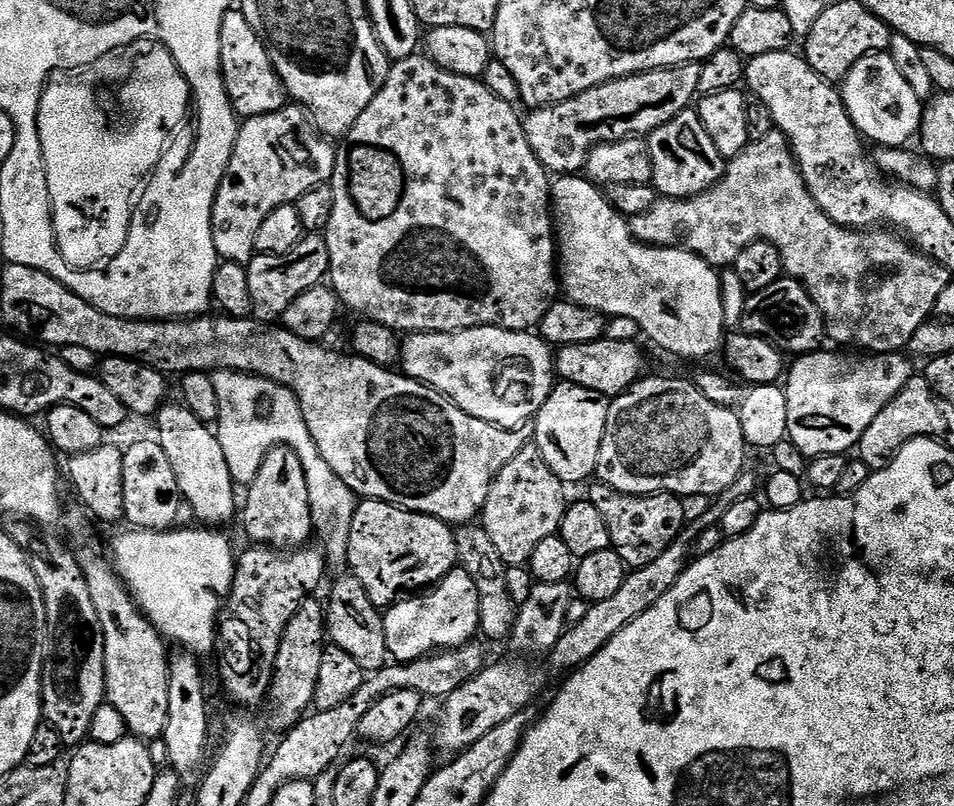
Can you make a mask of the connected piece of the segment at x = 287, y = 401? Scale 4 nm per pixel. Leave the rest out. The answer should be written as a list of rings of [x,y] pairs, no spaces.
[[[220,370],[212,376],[214,386],[218,390],[218,406],[220,407],[220,418],[214,425],[214,431],[218,442],[222,442],[222,454],[226,454],[226,466],[230,466],[230,474],[237,485],[247,486],[254,482],[266,454],[275,448],[289,448],[298,454],[302,462],[302,470],[306,470],[306,486],[310,490],[310,502],[312,503],[312,523],[315,531],[320,532],[324,538],[322,541],[328,558],[329,565],[333,569],[344,568],[348,563],[348,539],[350,538],[350,522],[352,515],[356,512],[358,497],[356,493],[330,470],[326,458],[318,450],[314,438],[310,438],[310,426],[306,426],[306,418],[302,418],[302,410],[298,406],[296,396],[289,388],[283,388],[275,384],[273,380],[267,380],[261,376],[254,376],[246,372],[230,372]]]

